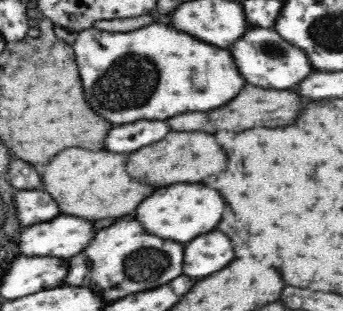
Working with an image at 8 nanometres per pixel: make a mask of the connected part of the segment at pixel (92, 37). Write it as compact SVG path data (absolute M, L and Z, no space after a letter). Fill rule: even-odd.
M159 21L129 32L85 29L72 46L87 103L115 125L139 119L163 121L193 109L207 111L229 103L245 87L227 49L201 43Z

